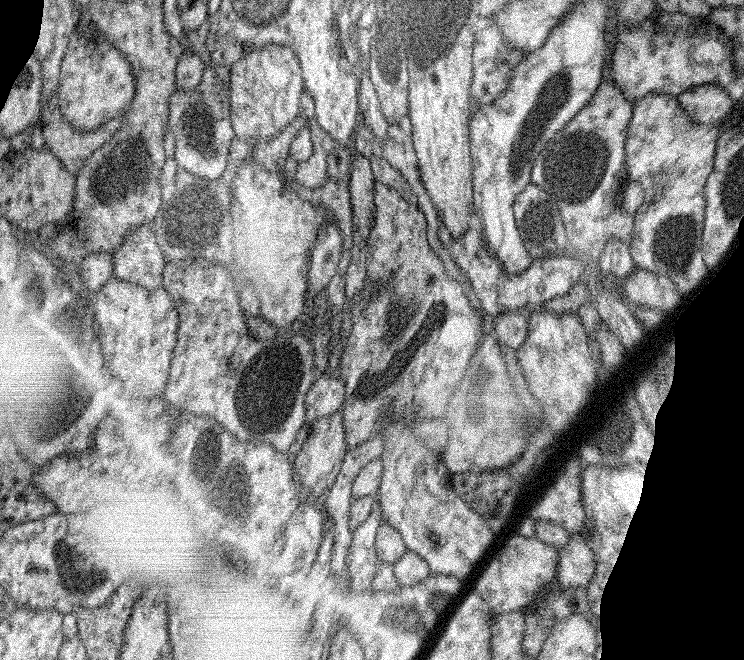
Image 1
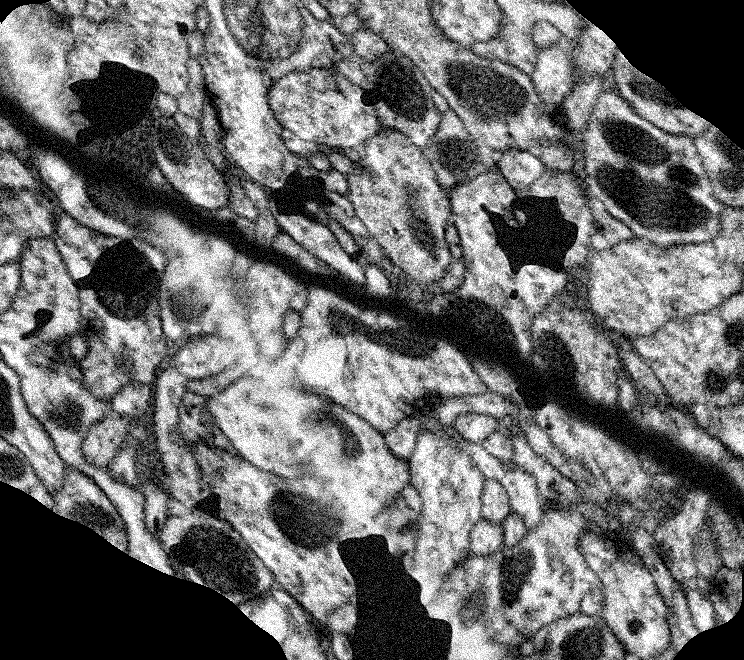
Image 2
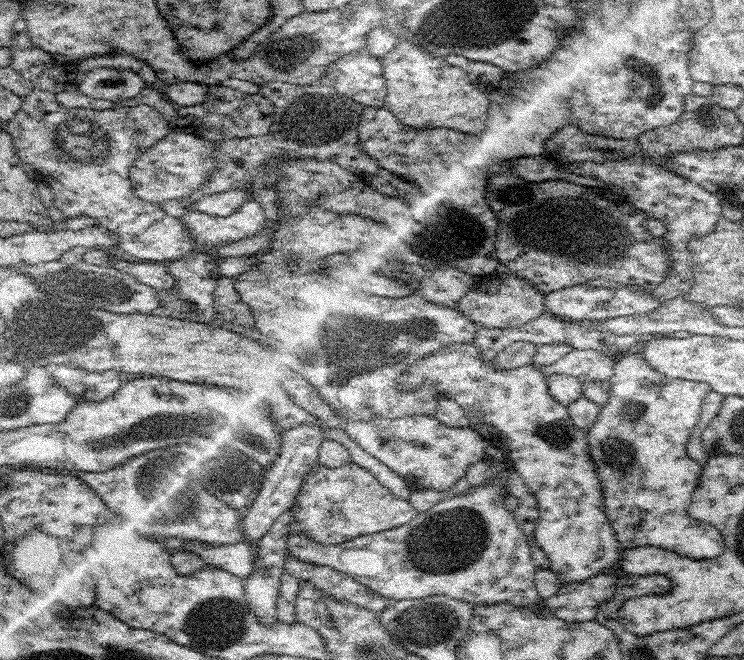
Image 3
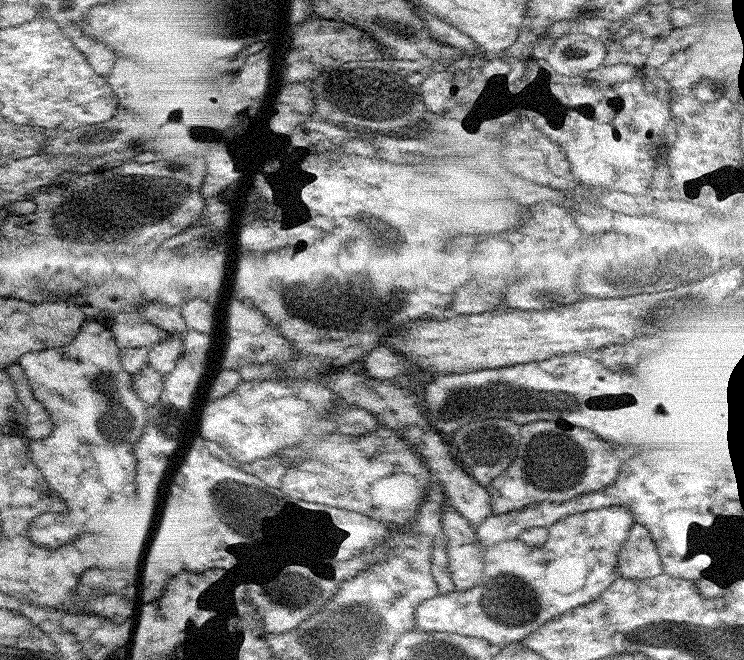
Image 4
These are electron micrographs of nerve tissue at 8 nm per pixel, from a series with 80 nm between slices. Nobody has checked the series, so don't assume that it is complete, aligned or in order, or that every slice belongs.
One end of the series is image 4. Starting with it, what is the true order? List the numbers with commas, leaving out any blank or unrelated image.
4, 3, 1, 2

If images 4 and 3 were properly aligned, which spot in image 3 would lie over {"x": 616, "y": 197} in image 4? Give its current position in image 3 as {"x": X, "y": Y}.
{"x": 88, "y": 215}

